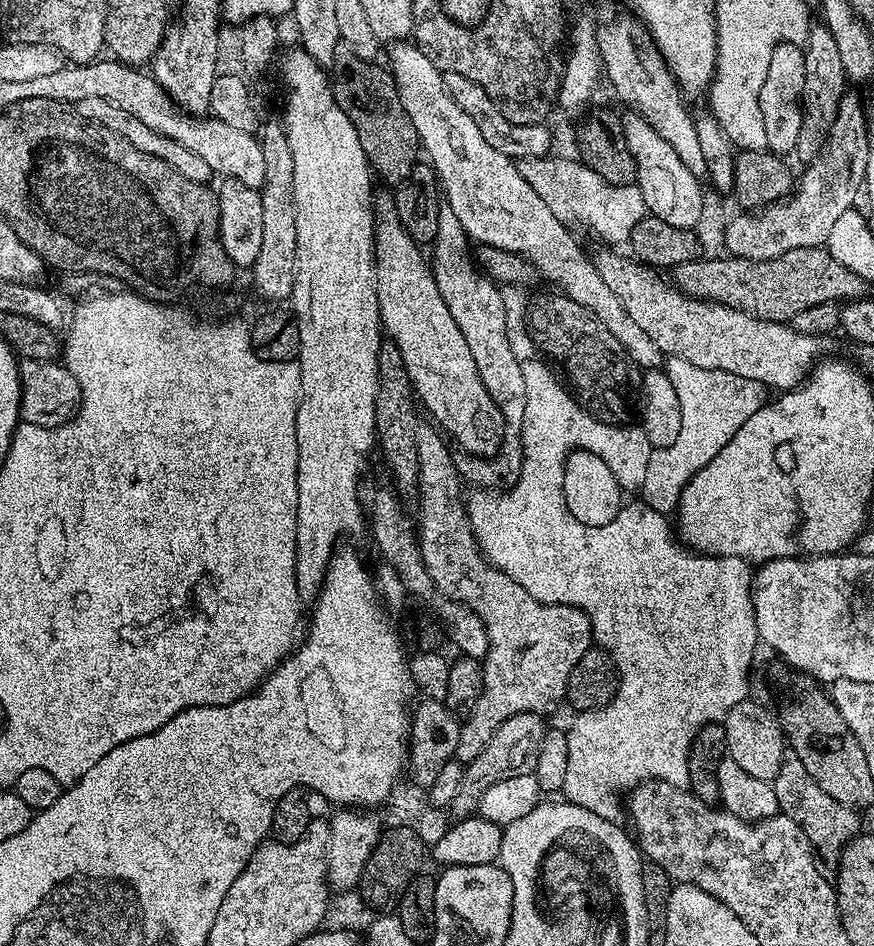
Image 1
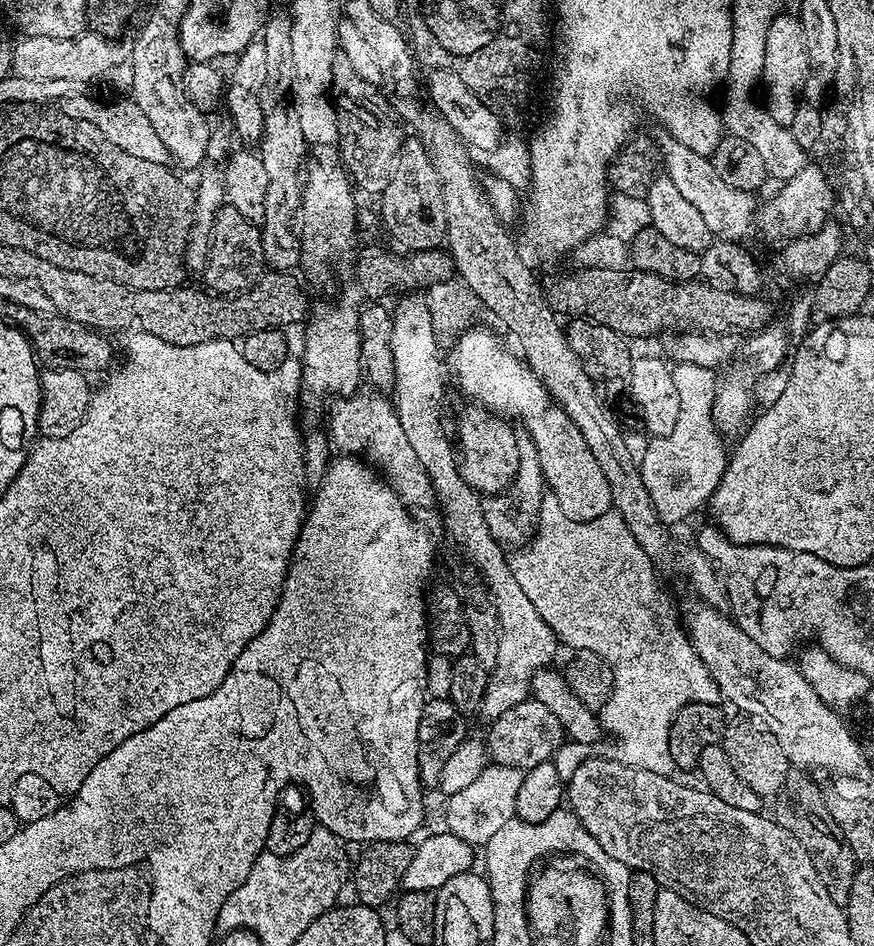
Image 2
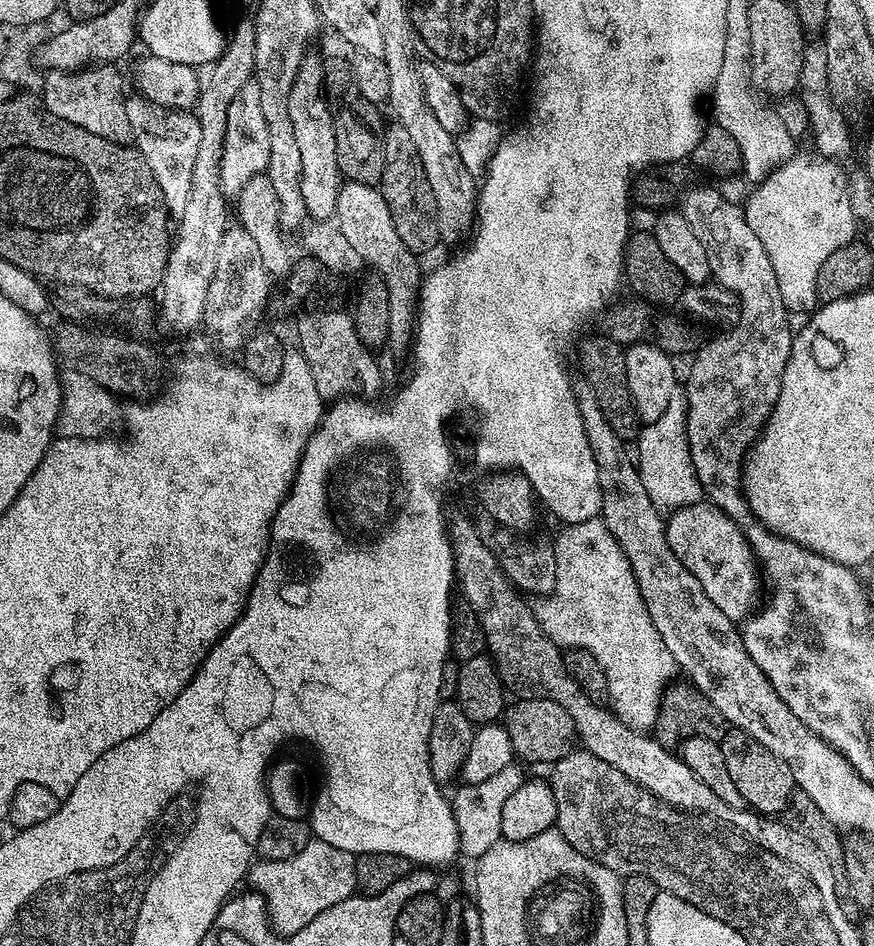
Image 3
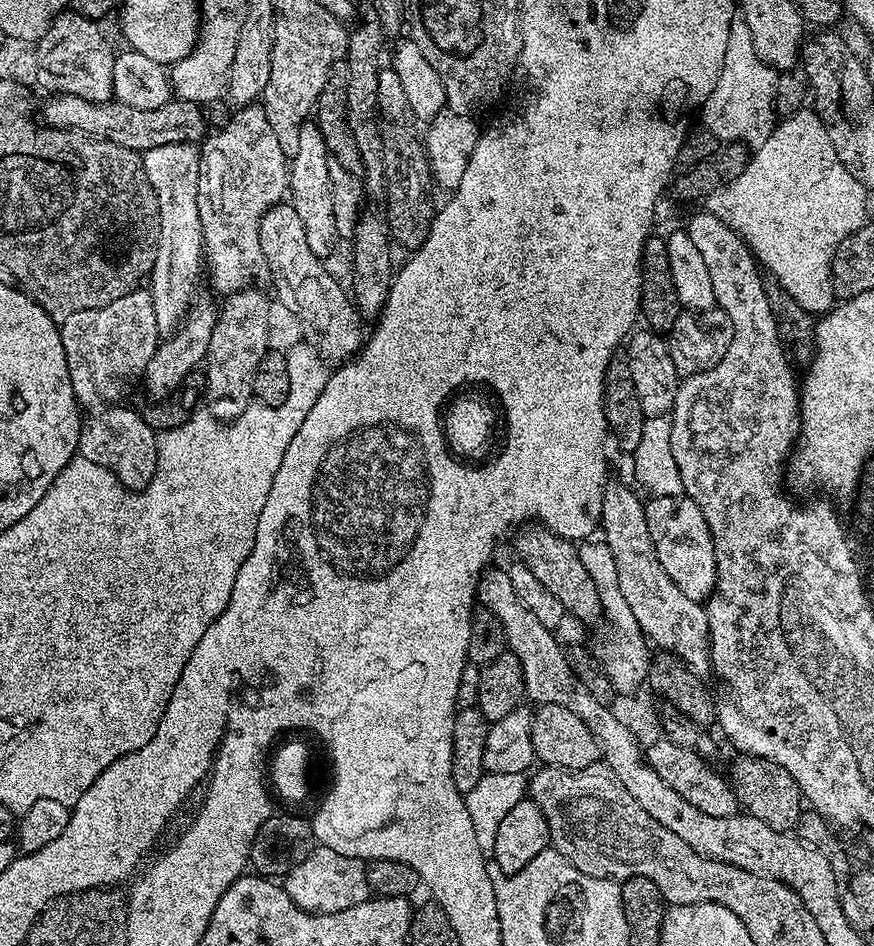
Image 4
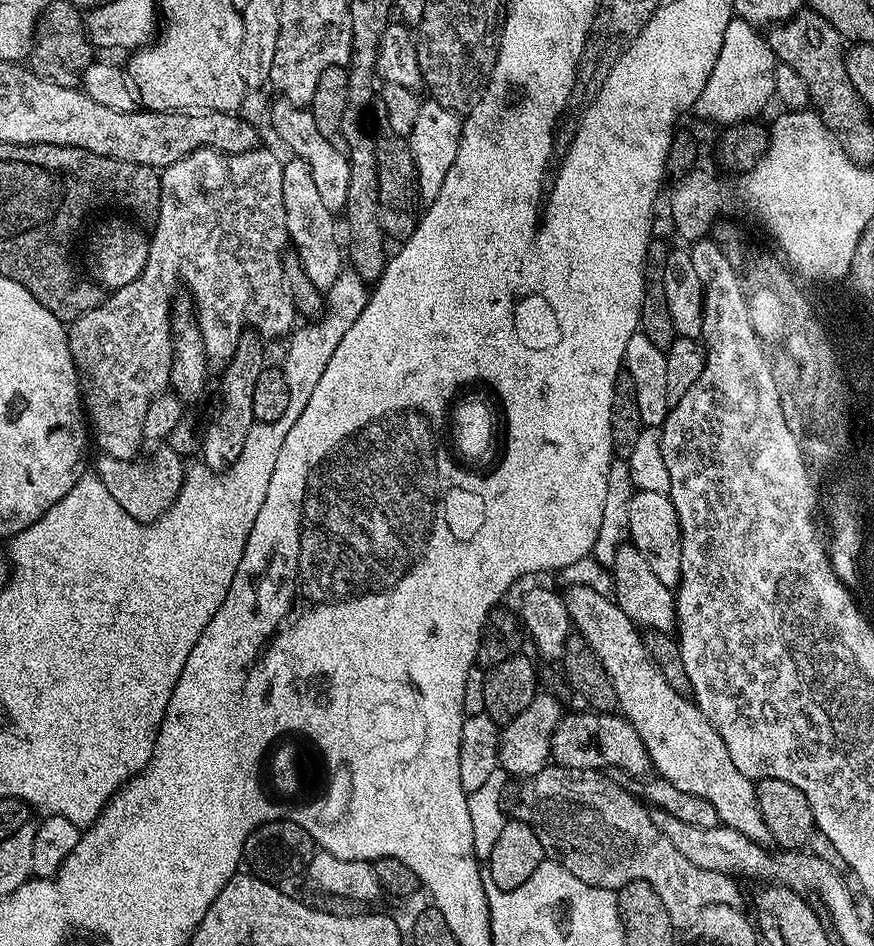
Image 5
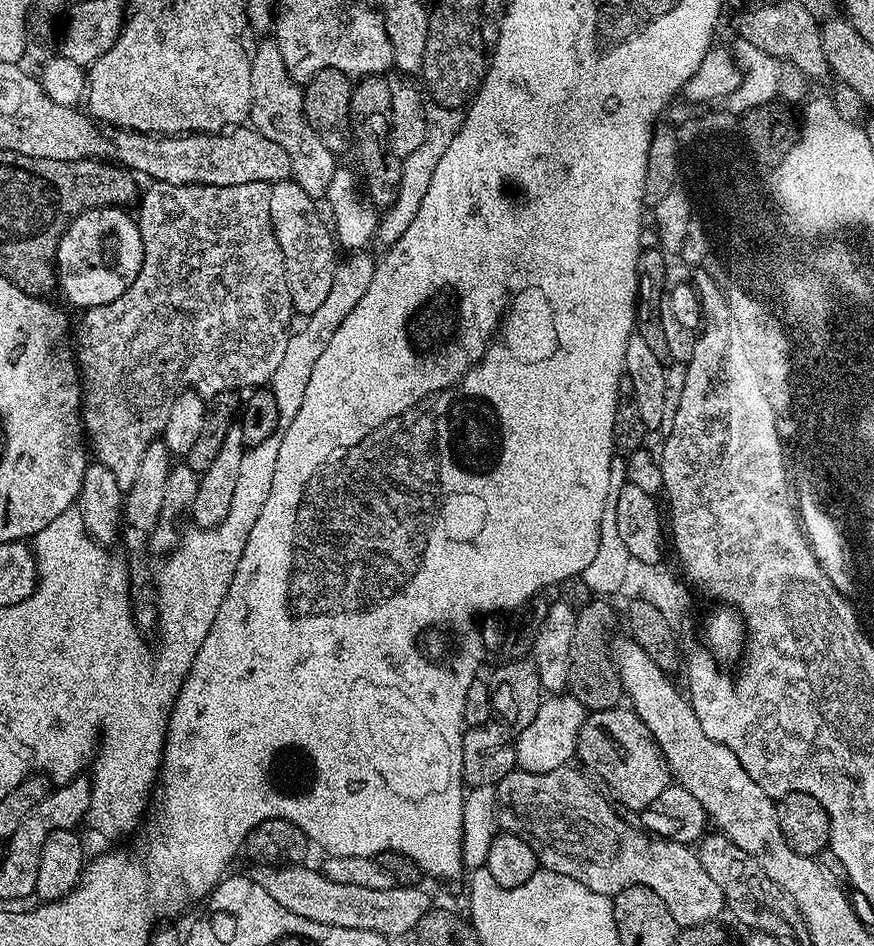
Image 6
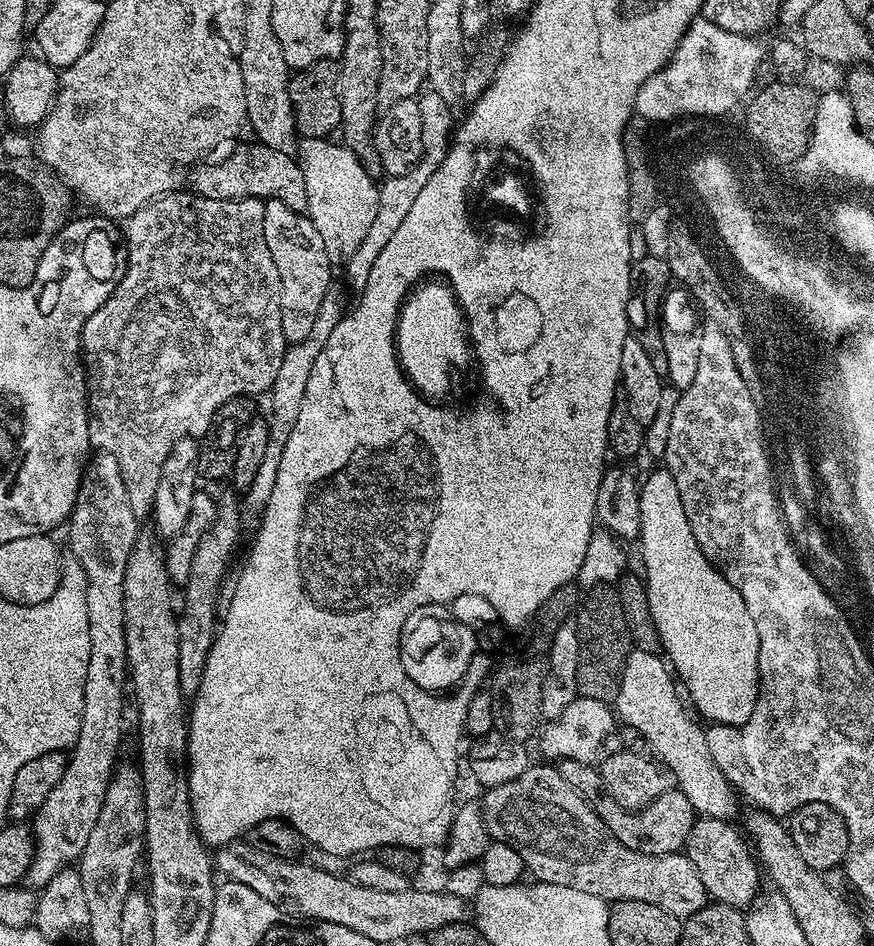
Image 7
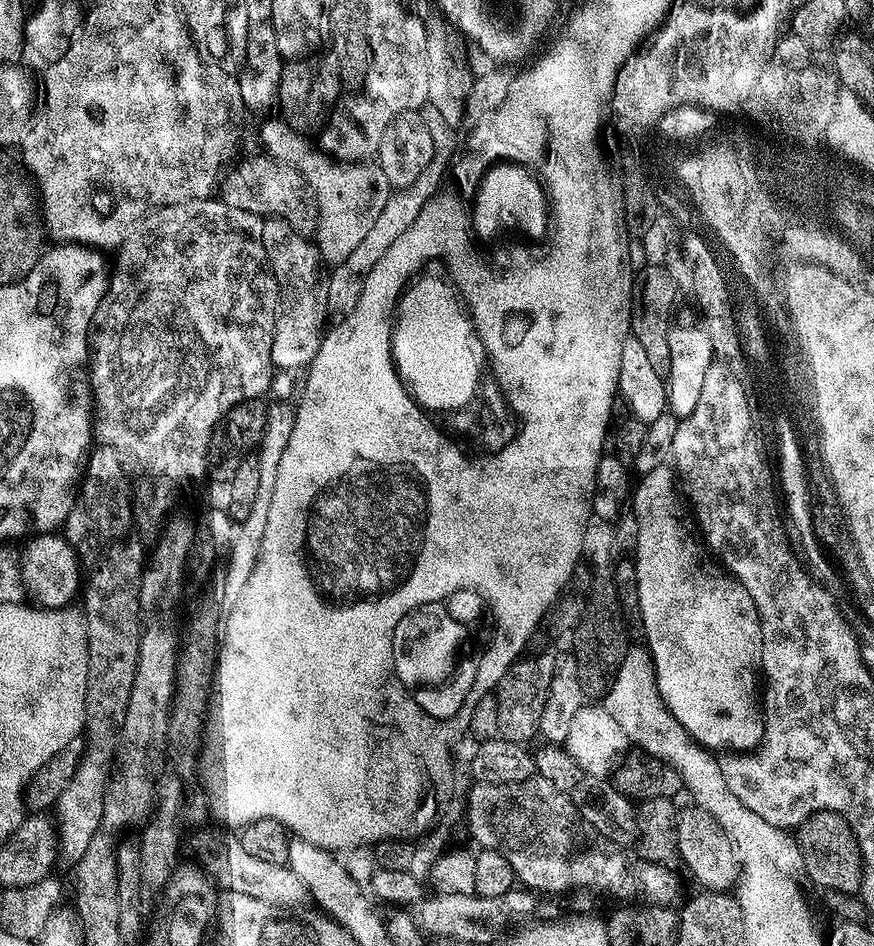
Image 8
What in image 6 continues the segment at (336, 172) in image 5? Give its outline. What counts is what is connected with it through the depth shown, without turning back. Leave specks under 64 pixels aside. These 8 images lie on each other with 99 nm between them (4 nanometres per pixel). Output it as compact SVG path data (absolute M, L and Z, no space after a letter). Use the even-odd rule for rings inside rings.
M268 38L265 44L256 48L256 53L251 53L250 59L250 102L252 110L250 113L251 127L261 132L270 142L278 142L282 150L286 150L290 158L292 176L296 184L306 190L314 198L324 198L328 195L328 187L331 179L338 169L337 153L332 152L318 138L318 134L306 122L304 113L304 90L301 85L290 78L286 70L286 64L282 62L282 50L278 50L275 39Z

